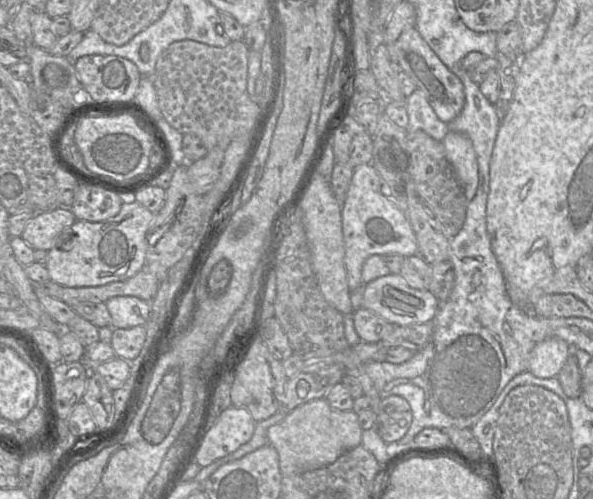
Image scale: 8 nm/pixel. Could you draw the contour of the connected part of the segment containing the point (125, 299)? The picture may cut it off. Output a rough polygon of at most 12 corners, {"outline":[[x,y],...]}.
{"outline":[[133,296],[105,302],[111,326],[145,326],[150,303]]}

